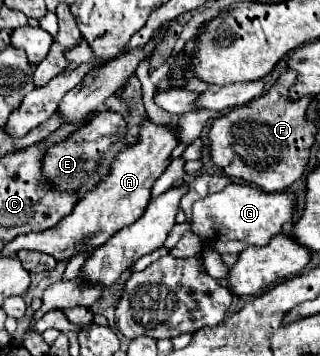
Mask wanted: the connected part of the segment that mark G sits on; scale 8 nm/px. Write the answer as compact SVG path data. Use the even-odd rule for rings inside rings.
M230 184L222 192L208 194L194 202L192 230L206 242L242 240L250 246L264 246L272 236L282 232L282 226L292 220L296 196L294 192L264 192L248 184Z

